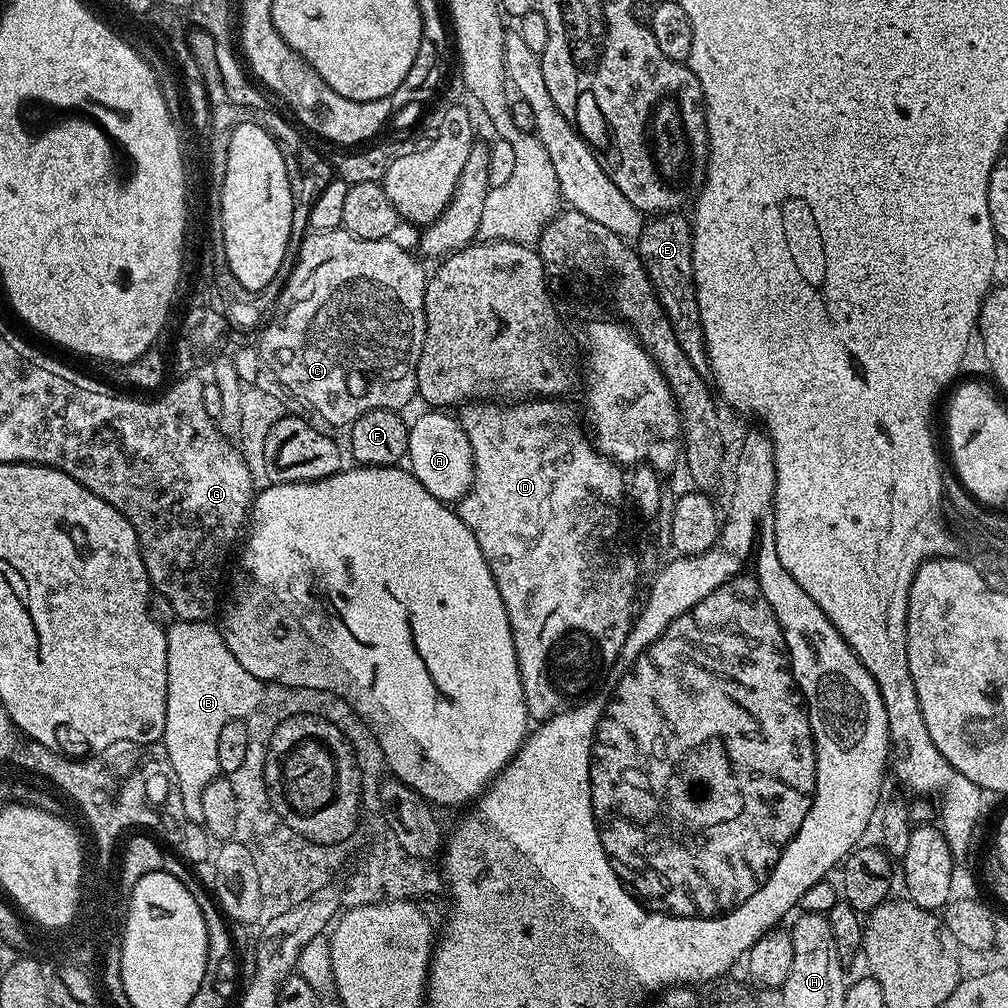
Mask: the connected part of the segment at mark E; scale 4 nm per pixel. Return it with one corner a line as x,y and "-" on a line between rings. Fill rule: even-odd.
677,210
661,212
649,220
652,221
648,225
643,225
644,233
640,236
640,244
638,243
640,261
650,282
656,288
656,297
658,302
662,302
662,310
666,310
666,318
670,318
670,327
674,330
674,338
678,338
678,346
682,346
686,358
690,358
694,370
707,373
708,355
698,314
692,261
692,226
689,217
683,211

